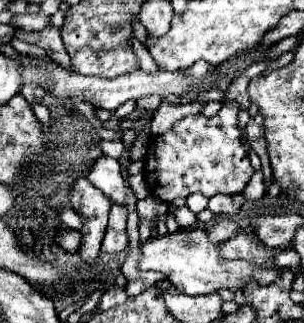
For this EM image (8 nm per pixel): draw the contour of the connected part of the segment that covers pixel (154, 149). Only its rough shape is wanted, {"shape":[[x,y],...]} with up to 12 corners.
{"shape":[[238,103],[154,137],[152,195],[242,193],[254,169]]}

